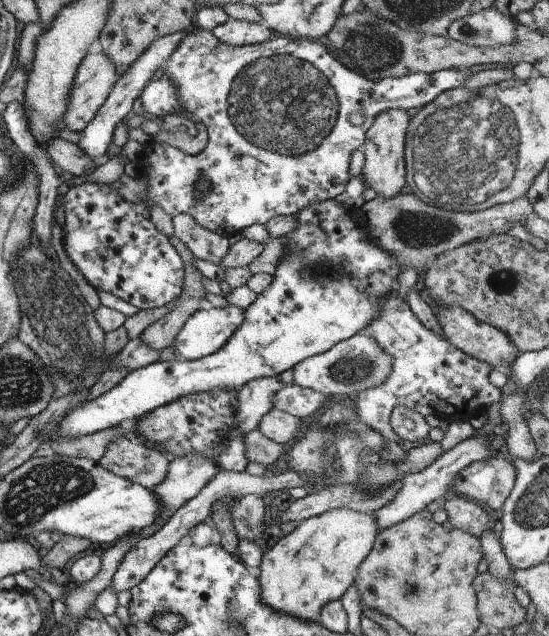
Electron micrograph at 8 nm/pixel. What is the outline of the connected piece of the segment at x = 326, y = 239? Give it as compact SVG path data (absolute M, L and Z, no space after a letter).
M326 200L319 204L303 209L300 213L295 215L298 225L294 226L294 229L286 234L283 238L284 244L288 249L288 253L284 256L284 259L277 265L276 271L272 276L272 283L267 290L264 290L260 295L256 295L255 301L244 310L243 322L234 330L234 333L228 338L228 341L213 354L196 358L195 360L159 360L145 365L144 367L130 370L123 379L121 379L112 389L107 392L103 392L99 395L92 394L89 399L83 401L80 405L77 405L71 410L67 410L63 418L54 426L48 435L49 442L56 438L62 438L63 440L73 440L80 436L87 436L100 430L108 428L115 428L121 424L128 424L130 421L135 421L141 418L143 415L150 413L157 407L168 405L171 401L176 401L178 398L186 397L187 394L208 393L214 390L224 390L229 392L230 390L237 390L243 385L246 385L249 381L277 376L279 373L290 369L298 362L305 360L307 357L324 353L333 345L340 343L342 340L350 339L352 336L358 334L377 316L378 309L380 308L380 299L388 293L389 289L396 287L396 278L400 272L400 267L396 263L393 254L387 254L384 250L378 249L368 241L366 237L365 222L360 209L353 209L352 211L344 210L342 205L335 203L334 200Z

